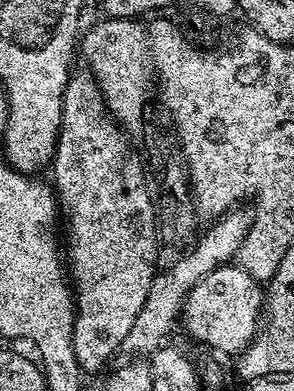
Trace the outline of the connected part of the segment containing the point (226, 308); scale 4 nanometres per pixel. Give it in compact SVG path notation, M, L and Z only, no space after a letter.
M235 263L220 265L210 271L184 300L182 325L196 341L217 349L220 353L239 355L251 343L262 320L266 293L261 282Z

